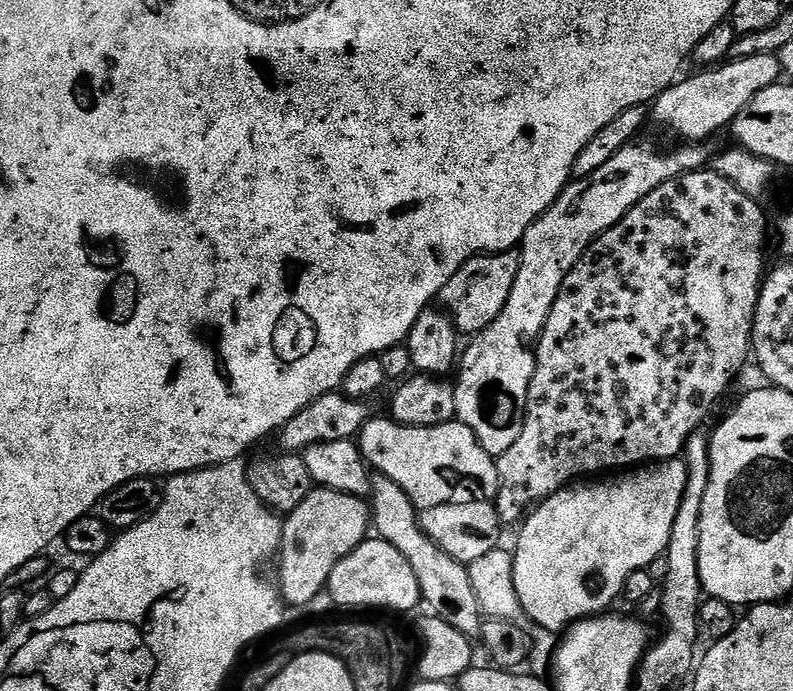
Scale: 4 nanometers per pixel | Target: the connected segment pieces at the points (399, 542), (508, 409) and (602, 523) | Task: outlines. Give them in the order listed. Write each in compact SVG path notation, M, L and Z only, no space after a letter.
M376 474L372 477L370 493L370 524L375 535L381 540L390 542L418 577L418 586L423 603L428 604L427 611L433 616L442 618L442 622L450 622L454 630L466 634L470 638L480 635L482 613L478 606L478 598L474 594L474 584L470 582L468 565L460 564L446 550L442 550L420 529L418 510L410 502L406 490L398 486L398 482L390 482L390 478Z
M633 142L618 150L618 154L614 154L614 158L606 162L606 166L594 170L594 174L590 174L585 180L573 179L560 191L558 199L528 227L519 249L520 269L518 278L514 278L514 290L510 290L510 302L506 302L502 314L494 318L487 330L477 335L469 343L473 344L465 352L463 349L459 357L460 377L454 380L456 415L460 423L474 430L482 450L486 450L486 454L494 458L506 454L506 450L510 450L510 446L518 442L518 434L522 434L530 378L534 378L536 369L536 343L544 333L546 318L558 298L566 274L574 270L582 254L596 241L597 236L613 228L633 206L642 202L642 198L646 198L646 194L658 190L658 186L684 176L687 172L701 171L710 160L710 155L708 156L707 150L704 149L705 145L700 142L681 143L681 148L668 153L662 152L652 144L640 143Z
M683 459L661 460L649 463L647 466L637 467L635 470L625 471L616 480L616 484L588 484L592 482L580 482L575 486L565 486L553 496L548 497L531 513L532 517L528 521L523 521L524 529L520 532L520 537L516 540L512 565L514 566L514 590L518 594L518 602L522 606L525 617L532 624L542 626L548 634L563 633L565 630L577 624L579 620L586 620L589 616L598 616L609 611L608 608L624 594L624 583L634 570L648 569L655 559L663 556L670 542L670 530L674 527L674 517L678 515L678 506L682 504L682 494L686 490L686 478L688 471Z

